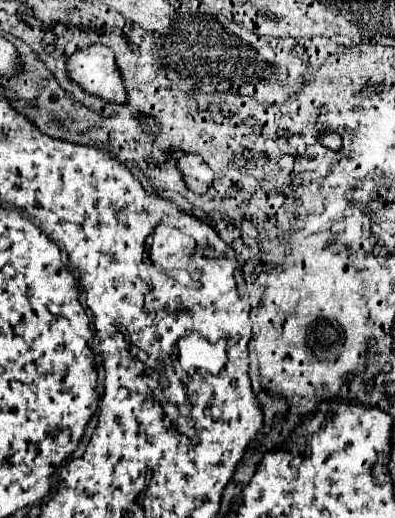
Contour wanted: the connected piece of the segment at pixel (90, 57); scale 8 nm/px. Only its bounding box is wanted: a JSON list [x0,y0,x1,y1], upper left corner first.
[67,44,127,104]

